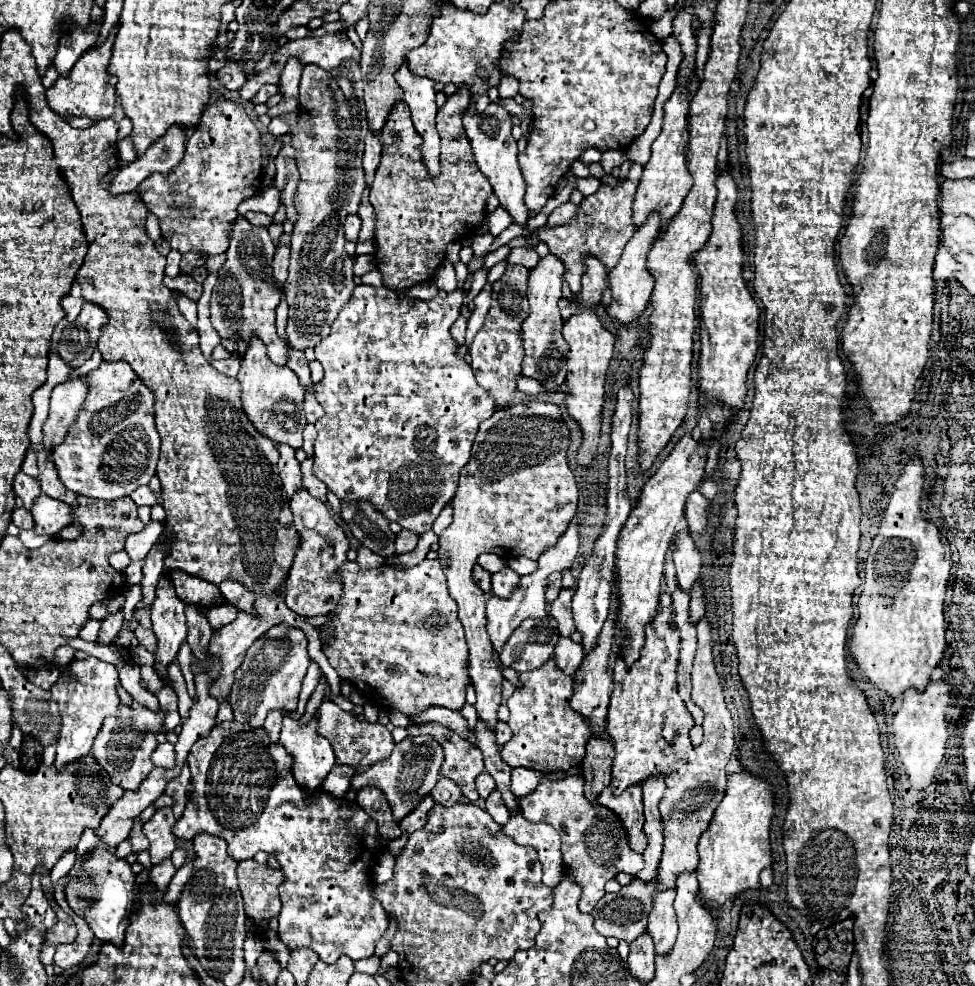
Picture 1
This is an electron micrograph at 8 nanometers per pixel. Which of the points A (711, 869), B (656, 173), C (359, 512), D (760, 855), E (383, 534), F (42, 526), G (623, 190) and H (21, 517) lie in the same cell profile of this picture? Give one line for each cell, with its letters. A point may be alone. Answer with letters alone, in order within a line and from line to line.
A D
B
C E
F
G
H

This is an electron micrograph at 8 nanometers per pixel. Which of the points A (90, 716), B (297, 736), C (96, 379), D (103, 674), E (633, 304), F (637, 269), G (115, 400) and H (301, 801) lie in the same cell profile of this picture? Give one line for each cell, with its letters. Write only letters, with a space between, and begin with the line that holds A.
A D
B
C G
E F
H

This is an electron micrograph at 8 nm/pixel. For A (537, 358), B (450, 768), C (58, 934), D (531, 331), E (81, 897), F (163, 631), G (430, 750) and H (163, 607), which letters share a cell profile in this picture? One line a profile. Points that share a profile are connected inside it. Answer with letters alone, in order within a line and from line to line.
A D
B
C
E
F H
G

